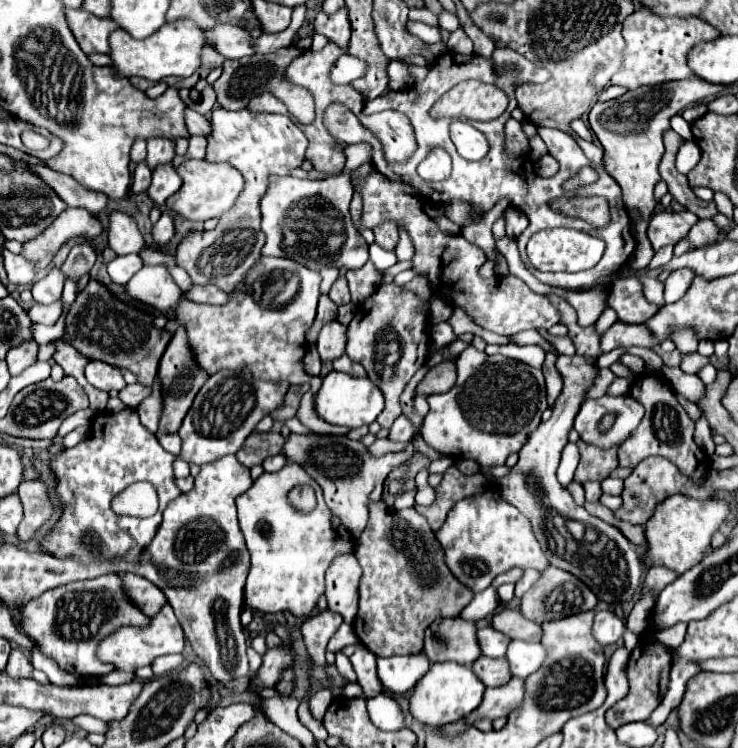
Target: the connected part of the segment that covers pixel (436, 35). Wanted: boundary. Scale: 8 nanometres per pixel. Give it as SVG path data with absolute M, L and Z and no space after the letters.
M409 21L407 29L409 29L409 33L417 35L425 43L441 43L441 29L439 29L439 25L431 27L431 25L425 25L425 23L413 23L413 21Z

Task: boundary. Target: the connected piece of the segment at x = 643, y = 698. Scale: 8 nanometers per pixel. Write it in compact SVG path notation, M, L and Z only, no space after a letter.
M645 631L637 643L637 647L631 651L631 659L627 665L627 679L629 689L639 689L639 695L627 695L621 701L617 701L609 711L623 711L623 723L629 721L647 721L651 713L659 707L663 693L669 683L669 669L671 669L671 651L663 649L653 637L651 631Z

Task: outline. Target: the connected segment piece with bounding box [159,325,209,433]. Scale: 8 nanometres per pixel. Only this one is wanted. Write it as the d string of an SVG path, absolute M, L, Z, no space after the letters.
M179 325L171 343L167 345L167 349L161 357L161 365L159 365L159 383L161 383L161 395L163 395L163 415L159 421L161 433L177 433L177 429L181 427L181 421L183 421L185 413L189 411L197 391L201 389L201 385L207 379L209 379L209 373L201 371L201 367L195 361L195 353L189 345L185 325Z

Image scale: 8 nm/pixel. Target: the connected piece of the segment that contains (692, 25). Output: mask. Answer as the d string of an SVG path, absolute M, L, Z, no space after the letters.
M637 9L633 15L625 19L623 25L623 39L625 39L625 53L623 53L623 67L619 73L613 75L613 85L623 85L627 89L637 89L641 85L657 85L665 81L687 79L693 71L687 65L689 49L703 41L713 41L721 33L713 29L707 21L699 17L661 17L651 9Z

